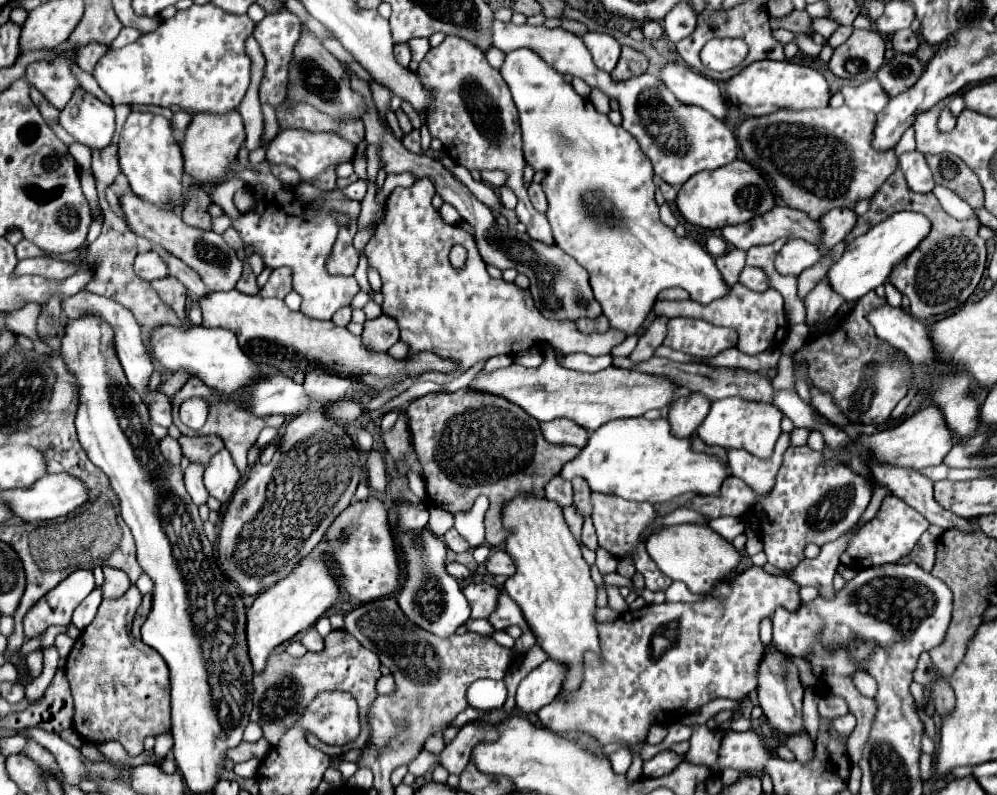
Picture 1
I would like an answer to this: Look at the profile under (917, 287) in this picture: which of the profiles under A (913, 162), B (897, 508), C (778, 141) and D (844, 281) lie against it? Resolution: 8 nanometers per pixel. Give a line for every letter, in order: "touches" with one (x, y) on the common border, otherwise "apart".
A: touches (907, 187)
B: apart
C: touches (883, 183)
D: touches (914, 248)

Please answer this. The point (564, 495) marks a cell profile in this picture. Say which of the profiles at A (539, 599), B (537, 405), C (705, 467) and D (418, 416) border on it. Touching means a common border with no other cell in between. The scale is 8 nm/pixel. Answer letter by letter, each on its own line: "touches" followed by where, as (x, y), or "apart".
A: touches (554, 503)
B: apart
C: touches (563, 479)
D: touches (546, 484)

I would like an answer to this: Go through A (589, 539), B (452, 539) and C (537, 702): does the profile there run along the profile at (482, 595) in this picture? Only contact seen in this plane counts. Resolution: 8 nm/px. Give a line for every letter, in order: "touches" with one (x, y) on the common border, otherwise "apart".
A: apart
B: apart
C: apart

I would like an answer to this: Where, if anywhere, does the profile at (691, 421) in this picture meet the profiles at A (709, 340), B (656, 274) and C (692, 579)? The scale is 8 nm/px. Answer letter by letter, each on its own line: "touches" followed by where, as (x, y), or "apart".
A: apart
B: apart
C: apart

